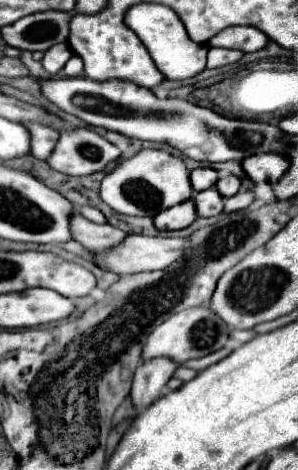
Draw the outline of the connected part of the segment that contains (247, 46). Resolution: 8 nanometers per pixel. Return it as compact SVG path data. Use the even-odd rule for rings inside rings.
M230 26L208 42L210 48L234 48L242 52L258 52L266 44L268 38L264 38L264 34L254 26Z

